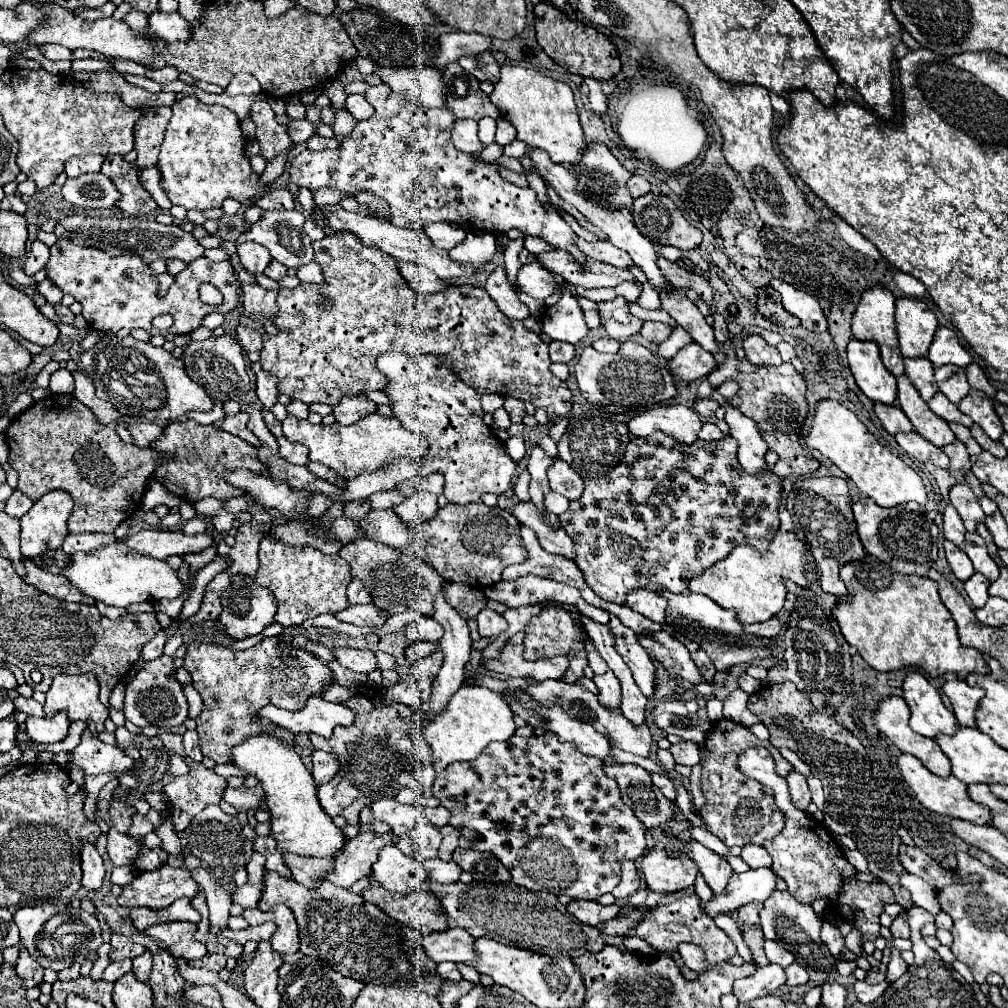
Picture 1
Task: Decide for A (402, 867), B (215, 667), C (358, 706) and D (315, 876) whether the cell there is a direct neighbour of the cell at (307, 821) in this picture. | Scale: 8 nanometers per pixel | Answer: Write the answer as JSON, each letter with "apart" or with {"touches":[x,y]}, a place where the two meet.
{"A":"apart","B":{"touches":[258,735]},"C":{"touches":[321,804]},"D":{"touches":[308,856]}}

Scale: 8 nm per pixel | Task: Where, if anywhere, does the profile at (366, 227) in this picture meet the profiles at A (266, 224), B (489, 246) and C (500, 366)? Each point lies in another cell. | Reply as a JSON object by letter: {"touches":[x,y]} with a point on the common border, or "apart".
{"A":"apart","B":{"touches":[461,262]},"C":{"touches":[364,243]}}

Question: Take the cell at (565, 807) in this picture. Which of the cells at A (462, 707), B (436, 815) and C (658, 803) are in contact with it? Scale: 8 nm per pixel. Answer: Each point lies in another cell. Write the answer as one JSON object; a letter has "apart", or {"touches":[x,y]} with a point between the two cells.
{"A":{"touches":[477,756]},"B":{"touches":[448,810]},"C":{"touches":[621,796]}}

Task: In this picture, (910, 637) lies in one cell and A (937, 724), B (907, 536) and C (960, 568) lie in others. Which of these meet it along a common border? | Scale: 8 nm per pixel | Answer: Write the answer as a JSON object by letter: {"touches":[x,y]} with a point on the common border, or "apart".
{"A":{"touches":[917,669]},"B":{"touches":[893,568]},"C":"apart"}

